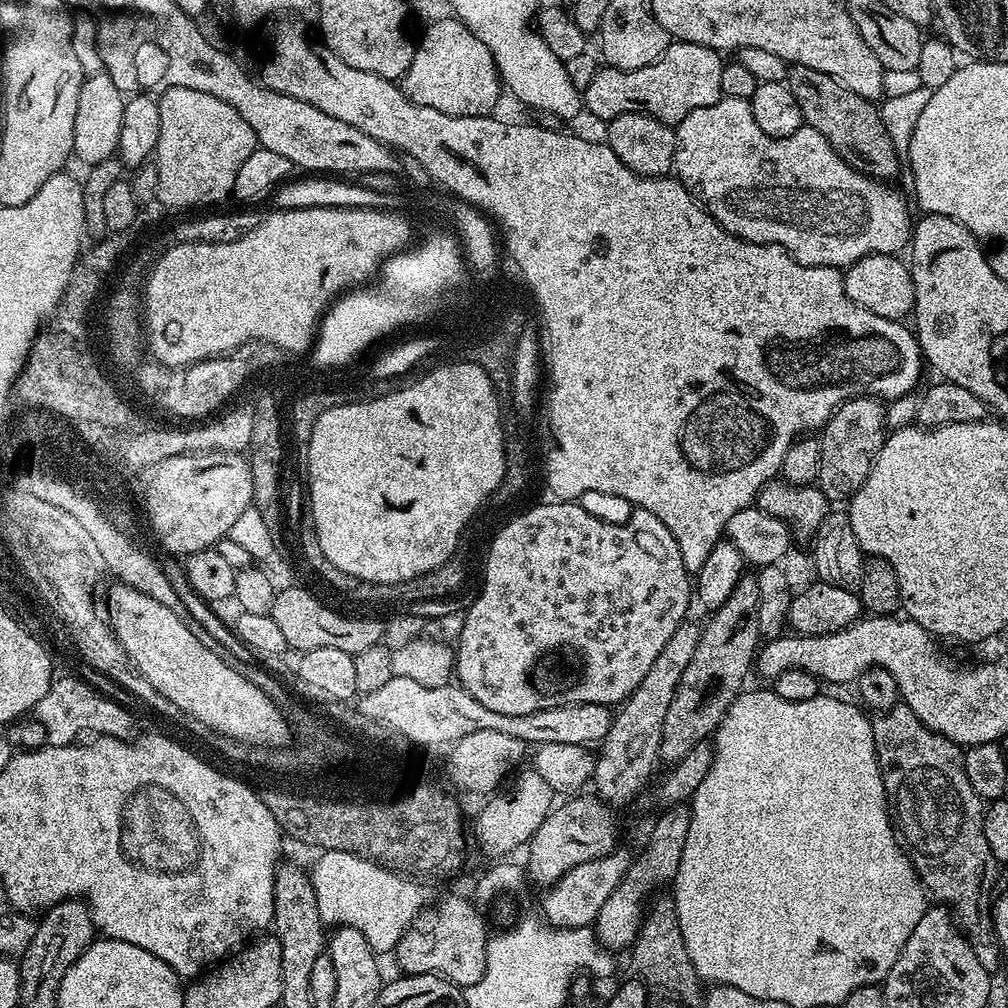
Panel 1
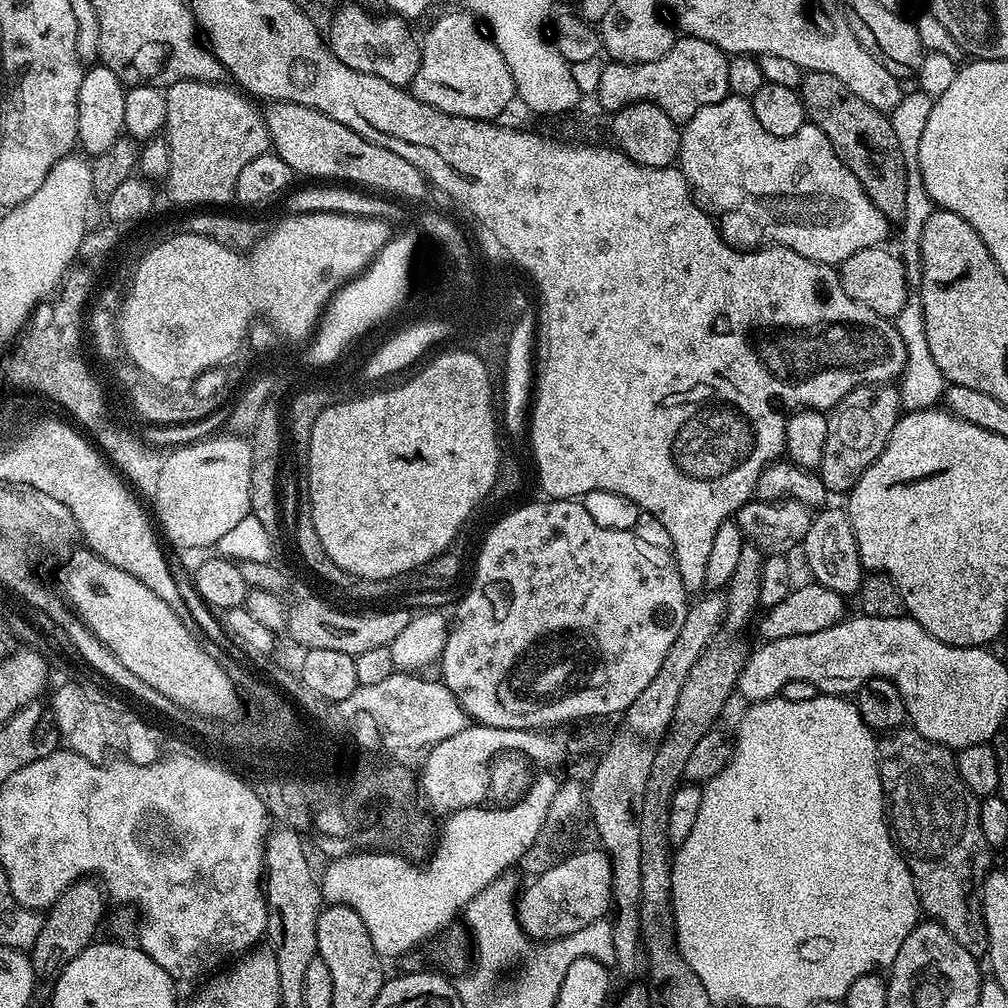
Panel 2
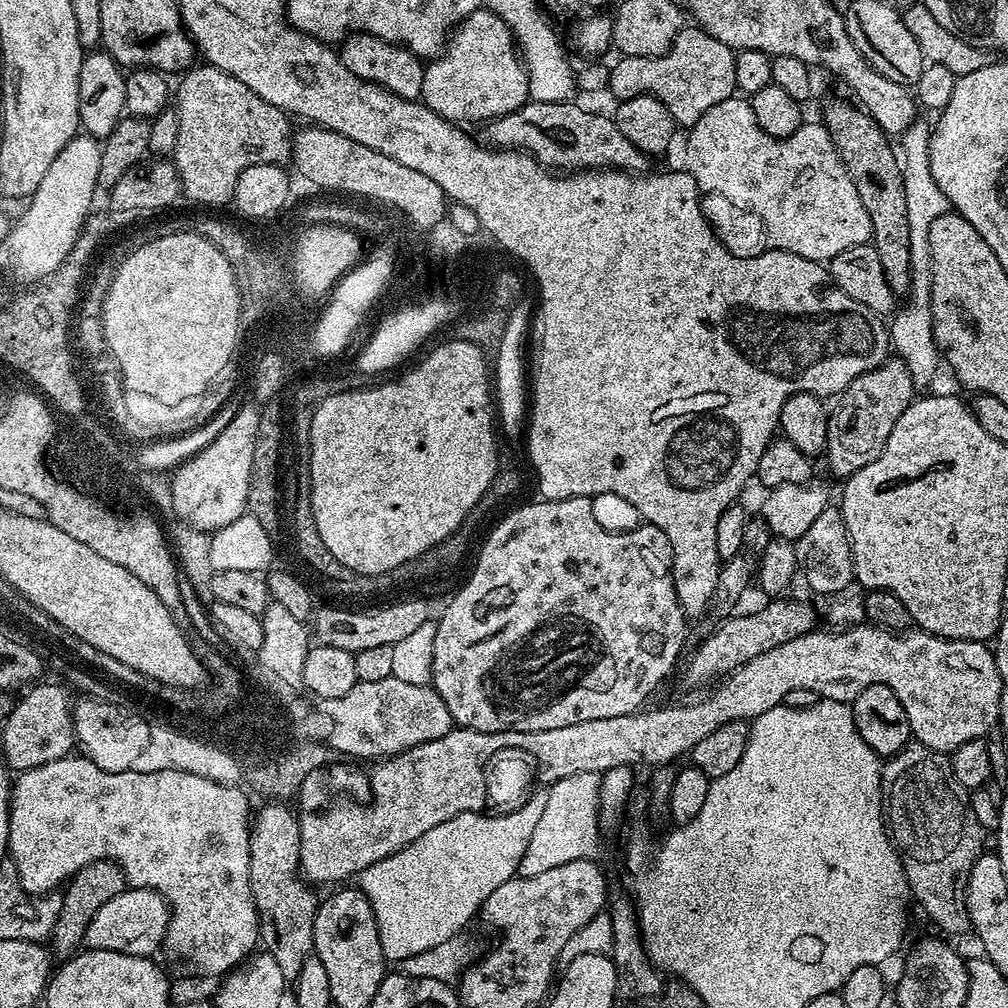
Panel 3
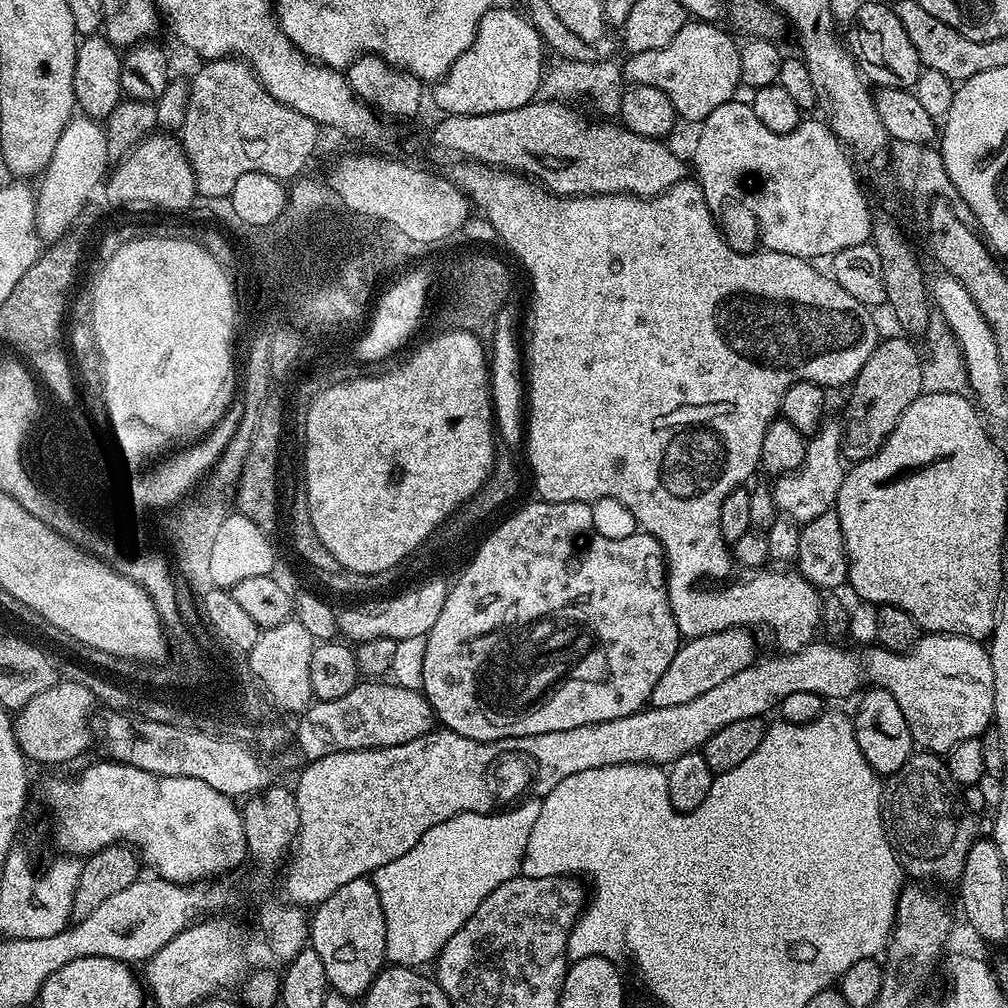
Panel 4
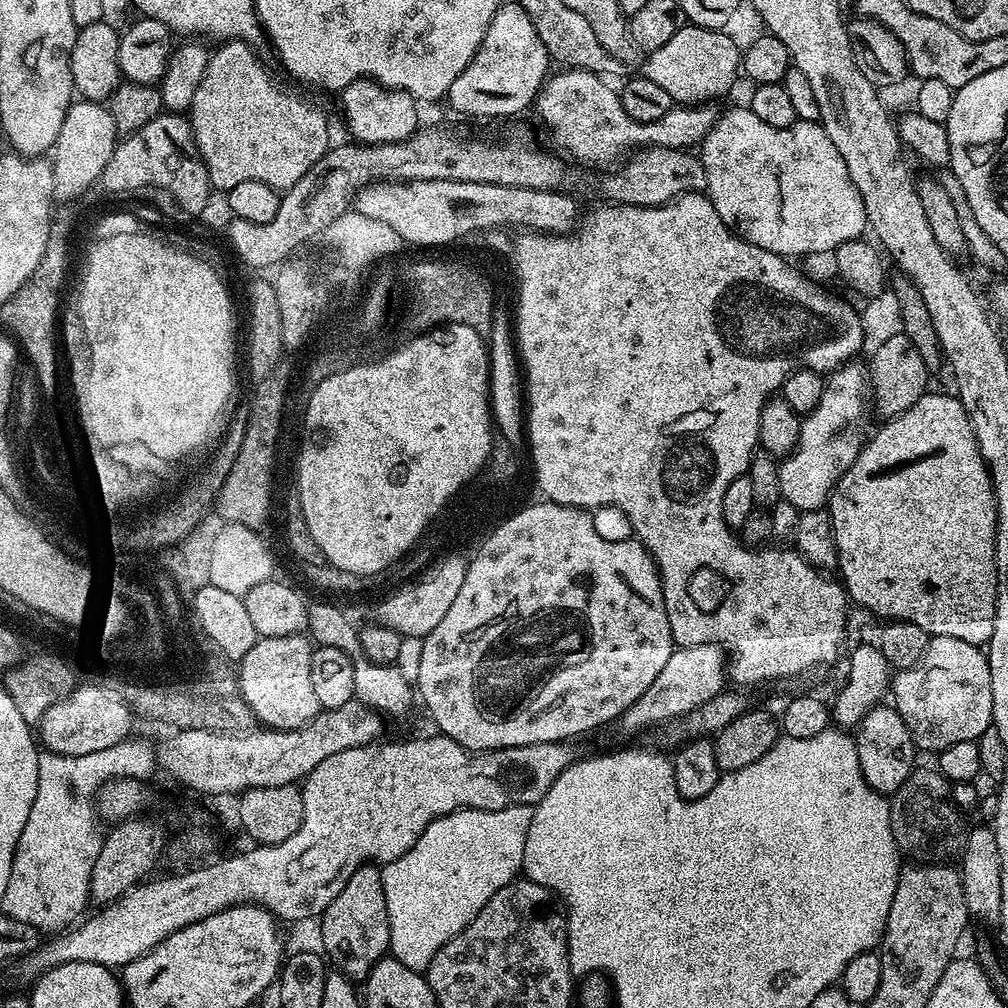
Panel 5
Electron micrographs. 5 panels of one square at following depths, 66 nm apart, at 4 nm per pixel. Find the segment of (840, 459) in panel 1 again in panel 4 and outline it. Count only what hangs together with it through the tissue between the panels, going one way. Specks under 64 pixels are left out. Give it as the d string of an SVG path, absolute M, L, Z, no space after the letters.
M895 335L889 340L888 337L881 339L866 366L862 366L850 385L852 393L848 396L848 409L842 415L845 461L859 462L873 456L886 442L894 426L898 426L898 418L902 418L910 402L922 394L921 351L919 354L911 339Z

